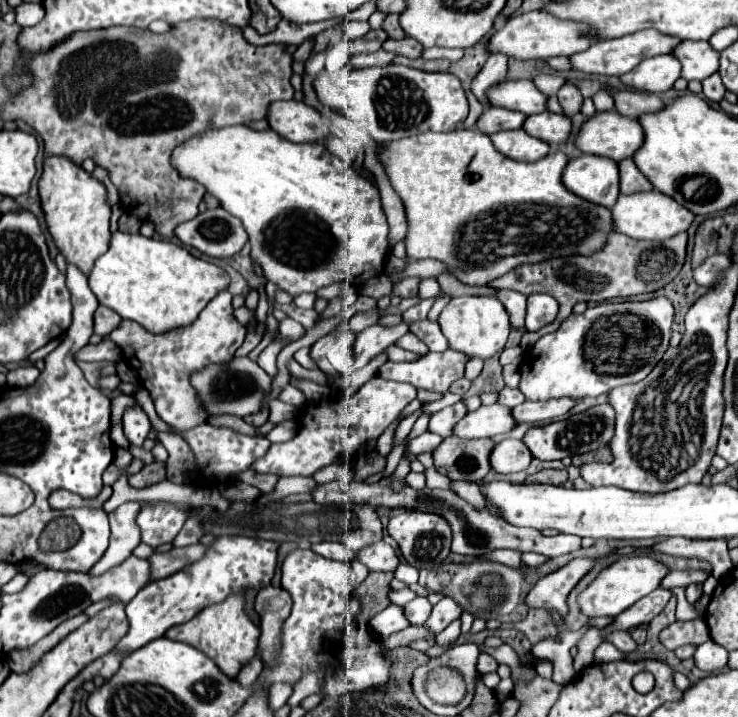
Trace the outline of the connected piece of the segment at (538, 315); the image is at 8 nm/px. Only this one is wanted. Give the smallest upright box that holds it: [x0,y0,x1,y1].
[525,295,559,331]

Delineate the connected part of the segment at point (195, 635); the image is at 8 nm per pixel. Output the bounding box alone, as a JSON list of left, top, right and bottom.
[165,591,259,677]

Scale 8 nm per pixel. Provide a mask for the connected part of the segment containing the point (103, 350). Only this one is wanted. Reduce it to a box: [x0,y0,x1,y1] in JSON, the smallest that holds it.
[75,339,121,363]

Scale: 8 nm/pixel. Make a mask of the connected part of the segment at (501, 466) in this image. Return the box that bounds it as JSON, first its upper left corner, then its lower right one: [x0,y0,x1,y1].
[491,439,533,473]

